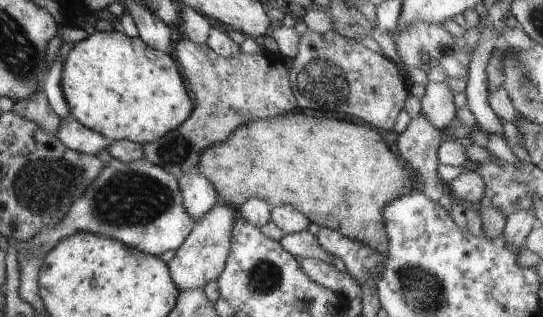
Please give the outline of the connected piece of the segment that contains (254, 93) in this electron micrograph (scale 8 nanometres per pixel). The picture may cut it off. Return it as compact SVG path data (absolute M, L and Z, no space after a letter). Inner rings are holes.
M179 34L175 37L173 47L178 72L183 75L194 110L178 128L143 147L144 160L170 172L174 178L191 171L197 166L202 150L222 144L242 124L276 118L297 110L296 96L290 84L289 62L279 53L263 48L257 53L240 52L232 58L224 58L208 45L196 44Z

